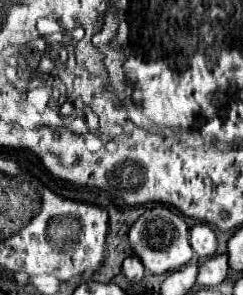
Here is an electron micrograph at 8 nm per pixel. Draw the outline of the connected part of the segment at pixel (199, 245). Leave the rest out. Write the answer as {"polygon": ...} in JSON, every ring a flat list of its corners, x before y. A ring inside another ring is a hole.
{"polygon":[[206,224,192,226,192,230,190,230,190,242,192,242,194,252,200,258,212,258,216,254,216,246,218,246,216,234]]}

